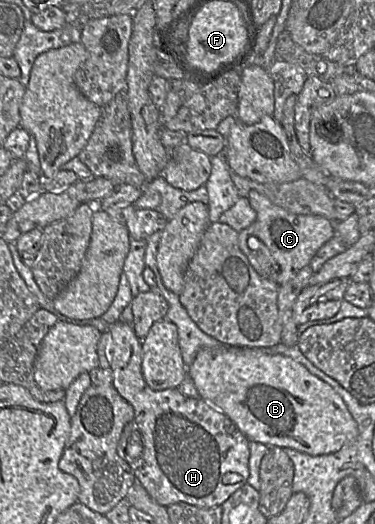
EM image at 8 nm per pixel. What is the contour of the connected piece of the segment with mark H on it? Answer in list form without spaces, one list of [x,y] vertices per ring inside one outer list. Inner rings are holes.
[[[116,321],[109,325],[113,337],[112,385],[128,403],[133,406],[134,418],[125,425],[118,442],[118,455],[133,470],[136,481],[147,490],[160,505],[168,507],[176,503],[186,503],[200,508],[221,506],[236,490],[242,487],[249,477],[249,440],[237,426],[220,410],[201,398],[183,395],[178,388],[155,391],[151,389],[142,374],[142,340],[137,337],[132,325]],[[138,429],[142,441],[142,454],[135,460],[126,453],[129,431]],[[236,473],[240,480],[226,485],[222,482],[225,474]]]

